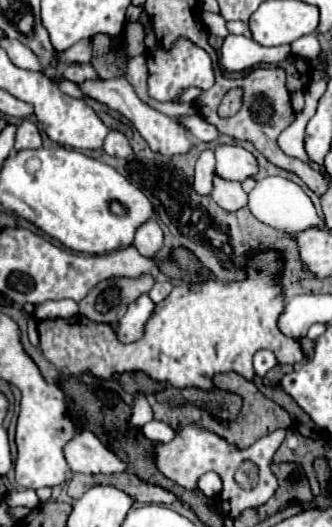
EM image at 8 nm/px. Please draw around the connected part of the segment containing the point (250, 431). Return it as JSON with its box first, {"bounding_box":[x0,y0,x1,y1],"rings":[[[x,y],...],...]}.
{"bounding_box":[198,373,292,447],"rings":[[[232,373],[232,393],[236,393],[236,395],[242,397],[242,411],[238,413],[238,417],[236,417],[232,423],[198,421],[198,425],[206,427],[206,429],[210,429],[210,431],[218,431],[218,435],[222,435],[224,439],[230,439],[230,441],[236,443],[238,447],[248,447],[250,443],[254,443],[256,439],[268,435],[270,431],[276,431],[276,429],[280,429],[280,427],[282,427],[282,429],[288,429],[288,427],[292,425],[290,415],[288,415],[280,405],[276,405],[272,399],[264,397],[264,395],[256,389],[256,385],[254,385],[252,381],[244,379],[244,377],[238,375],[238,373]]]}

